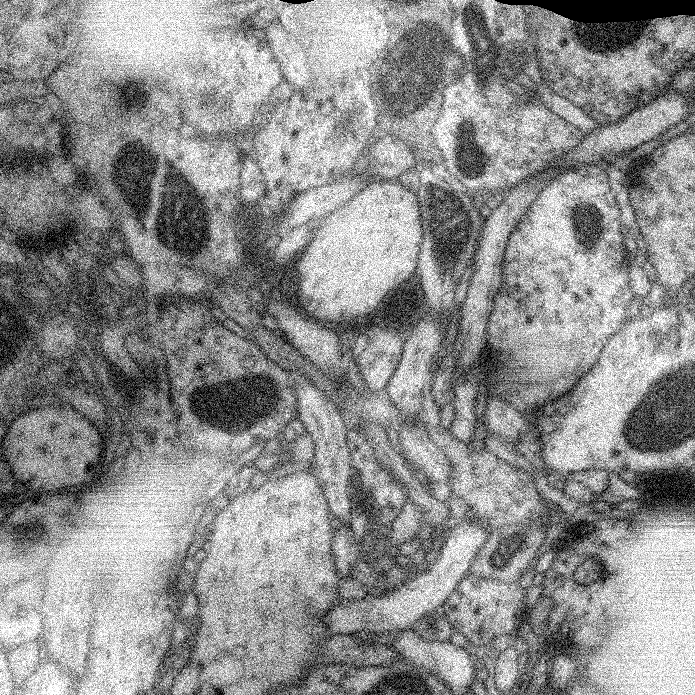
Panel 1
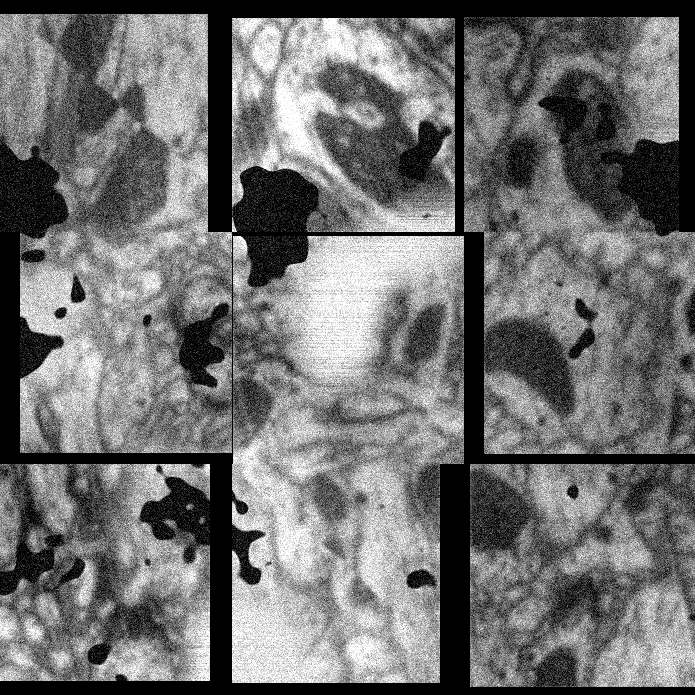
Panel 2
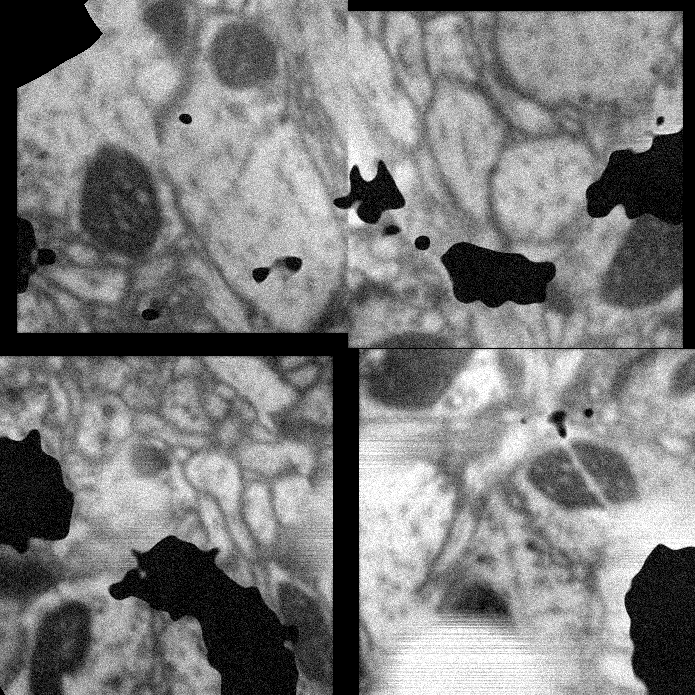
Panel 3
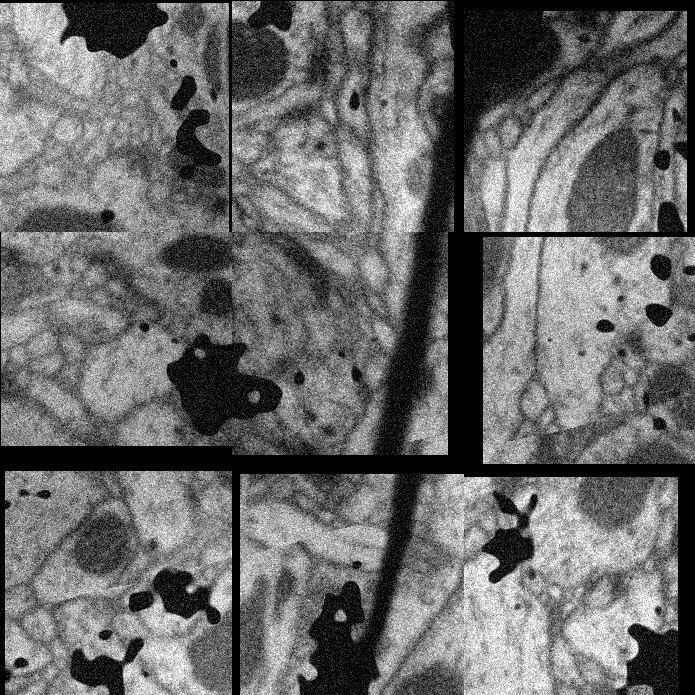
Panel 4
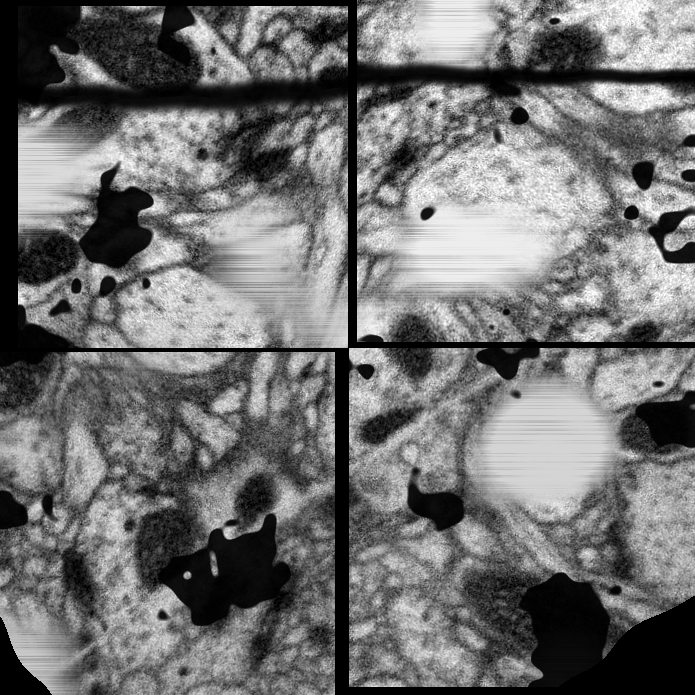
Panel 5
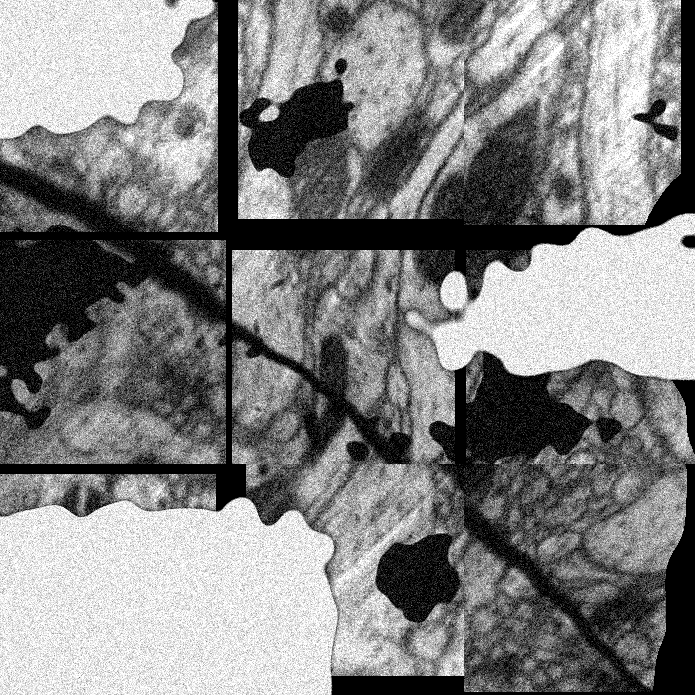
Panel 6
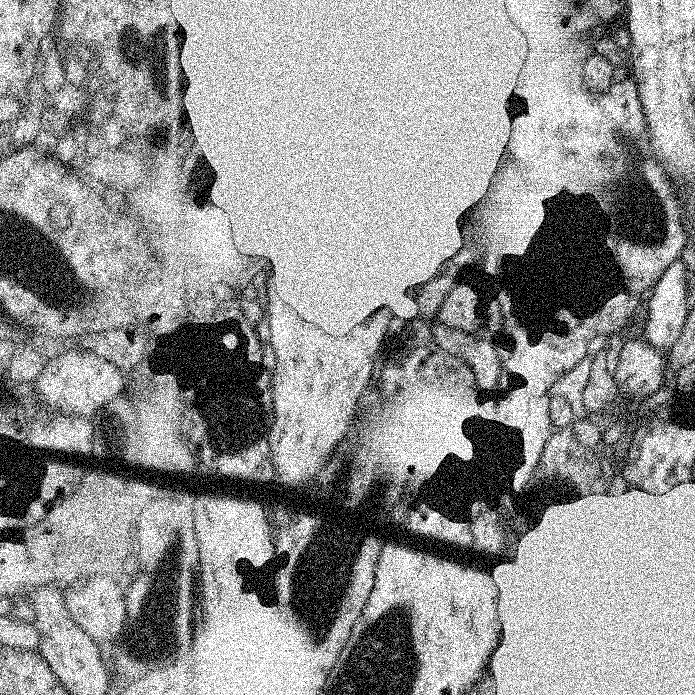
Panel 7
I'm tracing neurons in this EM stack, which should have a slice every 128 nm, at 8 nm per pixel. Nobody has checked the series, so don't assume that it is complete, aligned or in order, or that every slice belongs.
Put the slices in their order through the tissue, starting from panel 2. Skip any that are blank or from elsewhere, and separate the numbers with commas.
2, 7, 6, 4, 5, 1, 3

